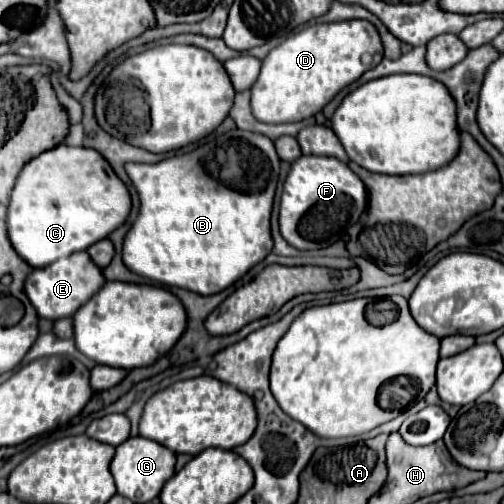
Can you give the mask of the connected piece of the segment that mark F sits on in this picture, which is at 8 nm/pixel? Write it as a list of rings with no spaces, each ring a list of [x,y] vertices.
[[[300,156],[298,160],[292,162],[286,182],[284,182],[284,190],[280,198],[280,216],[278,216],[280,234],[290,246],[298,250],[326,248],[334,244],[336,240],[340,240],[340,236],[344,234],[348,226],[358,222],[360,214],[366,208],[366,198],[368,196],[366,196],[366,188],[362,180],[348,168],[348,164],[330,156]]]

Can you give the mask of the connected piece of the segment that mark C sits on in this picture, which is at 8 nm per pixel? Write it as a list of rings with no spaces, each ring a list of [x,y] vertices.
[[[56,146],[32,158],[16,178],[8,202],[8,238],[32,268],[42,268],[108,238],[128,218],[132,200],[110,164],[90,148]]]

